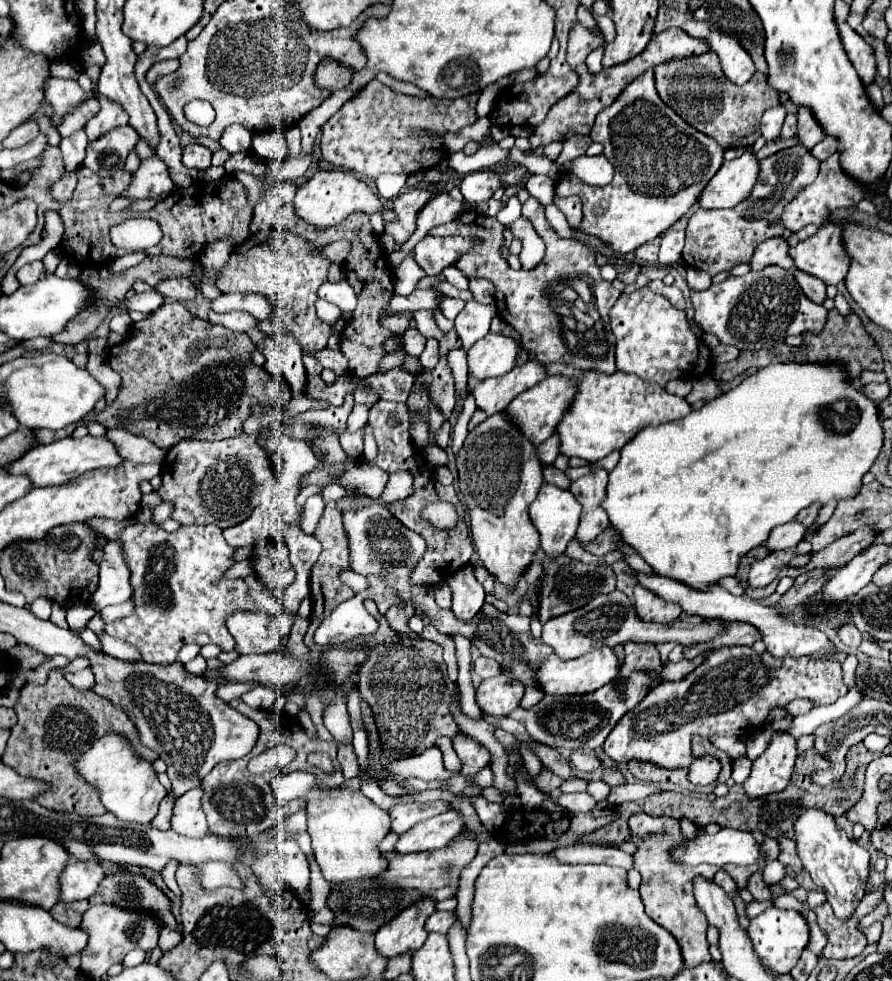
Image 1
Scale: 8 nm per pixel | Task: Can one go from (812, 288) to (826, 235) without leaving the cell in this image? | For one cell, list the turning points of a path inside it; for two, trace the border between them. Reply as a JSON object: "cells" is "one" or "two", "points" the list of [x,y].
{"cells":"two","points":[[794,268],[799,269],[801,272],[807,273],[809,276],[817,277],[817,280],[822,280],[827,286]]}

